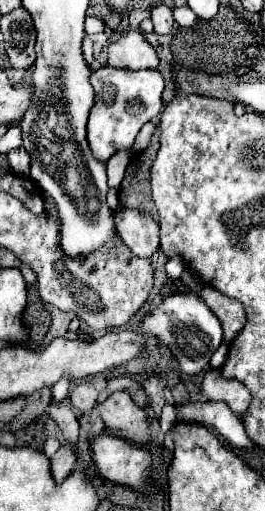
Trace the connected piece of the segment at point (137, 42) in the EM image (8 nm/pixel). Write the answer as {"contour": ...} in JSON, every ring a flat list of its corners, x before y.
{"contour":[[129,31,109,45,107,65,117,69,157,69,159,57,141,31]]}

